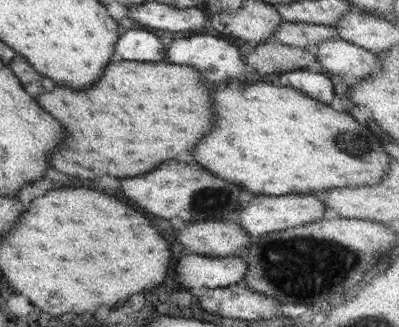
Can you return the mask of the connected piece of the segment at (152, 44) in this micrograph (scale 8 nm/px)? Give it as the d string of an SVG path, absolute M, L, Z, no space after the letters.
M129 29L115 43L115 53L125 61L149 61L161 63L167 61L167 51L161 39L147 29Z

